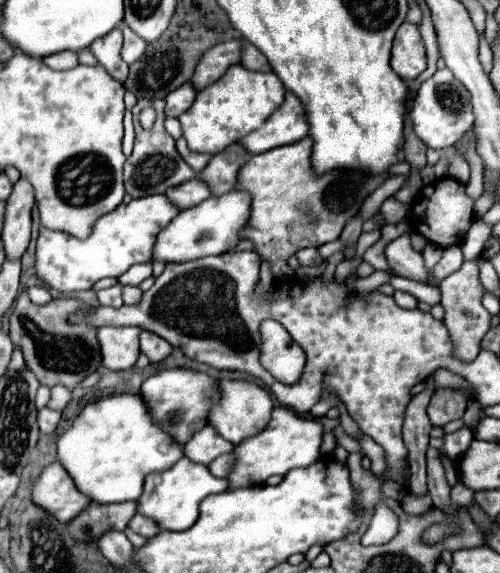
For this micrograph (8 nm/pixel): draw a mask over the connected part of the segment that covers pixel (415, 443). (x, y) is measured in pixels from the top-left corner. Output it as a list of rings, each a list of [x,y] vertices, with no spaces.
[[[430,375],[428,381],[424,383],[426,383],[426,389],[410,399],[406,413],[404,413],[404,425],[402,425],[402,437],[404,437],[404,445],[408,449],[408,459],[410,459],[408,491],[416,497],[426,495],[428,491],[426,487],[426,447],[428,447],[432,423],[428,419],[426,407],[434,393],[434,377]]]

